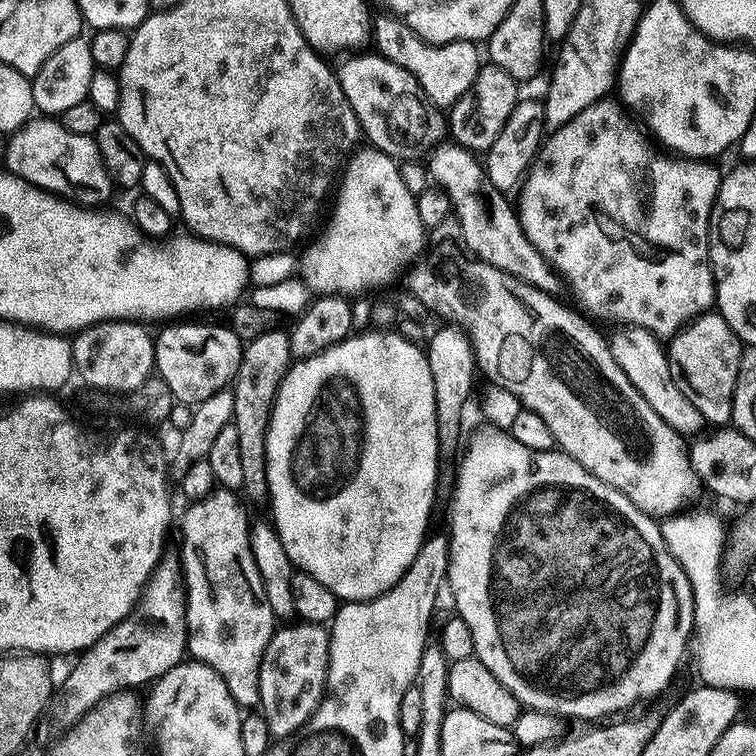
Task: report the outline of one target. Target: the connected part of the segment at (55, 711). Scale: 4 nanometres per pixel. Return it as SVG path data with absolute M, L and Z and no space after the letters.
M169 562L161 563L152 573L148 587L144 589L139 614L111 628L94 646L79 653L76 665L68 672L64 681L59 681L52 699L34 729L35 739L56 742L96 704L115 692L139 689L139 684L151 685L162 674L169 672L185 659L188 652L188 620L184 617L186 593L182 587L182 576Z

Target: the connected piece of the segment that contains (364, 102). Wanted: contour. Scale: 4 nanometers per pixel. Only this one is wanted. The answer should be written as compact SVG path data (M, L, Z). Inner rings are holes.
M364 54L349 55L352 57L338 68L338 79L363 135L369 140L367 143L385 154L396 151L397 157L414 155L416 146L425 152L438 146L448 130L446 118L423 95L416 94L420 92L420 83L414 74L379 54L360 55ZM408 92L414 92L416 96Z

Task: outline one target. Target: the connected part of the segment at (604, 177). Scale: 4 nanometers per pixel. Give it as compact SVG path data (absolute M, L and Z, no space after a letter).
M605 98L603 100L597 100L596 103L586 106L586 110L582 110L572 120L567 120L562 127L555 129L555 131L547 137L538 158L539 163L531 169L531 172L526 178L526 185L522 190L522 193L524 192L524 198L521 200L520 204L518 202L520 224L524 228L524 232L528 236L529 242L531 242L532 245L539 250L542 254L542 258L548 261L549 265L551 265L557 273L560 273L567 283L568 280L572 283L573 288L576 290L577 296L581 298L586 307L598 314L601 313L604 316L610 316L614 320L620 320L616 322L619 322L621 325L644 328L648 332L654 333L657 338L671 338L675 336L676 333L688 323L688 321L695 320L697 316L709 311L709 309L711 309L716 303L716 286L712 279L712 266L708 262L708 227L710 226L710 222L713 220L712 207L714 206L716 195L720 189L722 172L719 172L719 170L712 165L715 163L703 162L698 158L695 158L696 160L666 160L662 156L655 156L655 154L652 153L651 146L644 141L643 136L628 122L627 118L623 116L625 113L622 111L621 105L617 103L615 99L612 99L613 101L611 99L612 98Z

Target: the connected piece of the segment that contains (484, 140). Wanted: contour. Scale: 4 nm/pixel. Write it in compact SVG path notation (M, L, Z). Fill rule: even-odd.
M495 66L481 67L472 89L450 109L451 139L475 154L487 153L502 134L517 102L522 99L520 88L521 85L510 74L506 74L506 70Z

